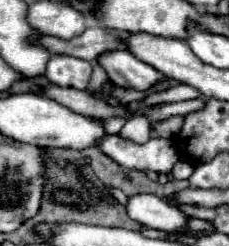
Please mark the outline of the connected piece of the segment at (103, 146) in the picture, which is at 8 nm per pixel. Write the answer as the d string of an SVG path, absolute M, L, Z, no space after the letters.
M103 135L97 147L127 169L151 169L157 173L169 173L179 161L175 143L169 139L151 139L145 145L139 145L119 135Z

